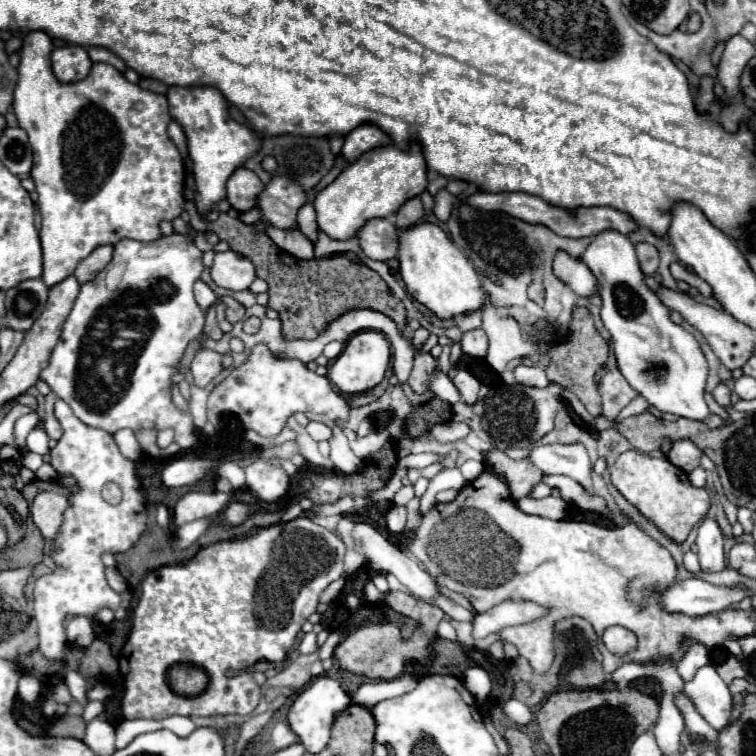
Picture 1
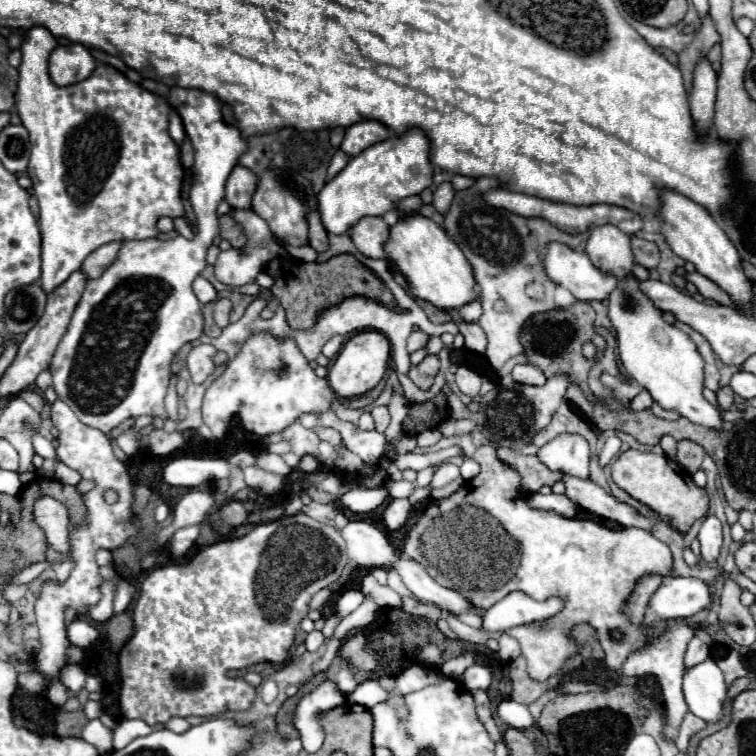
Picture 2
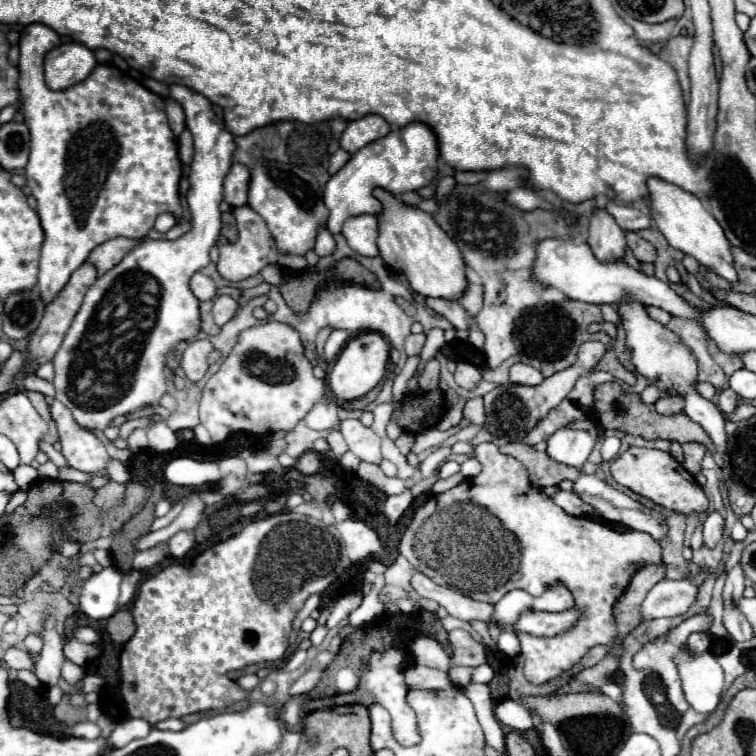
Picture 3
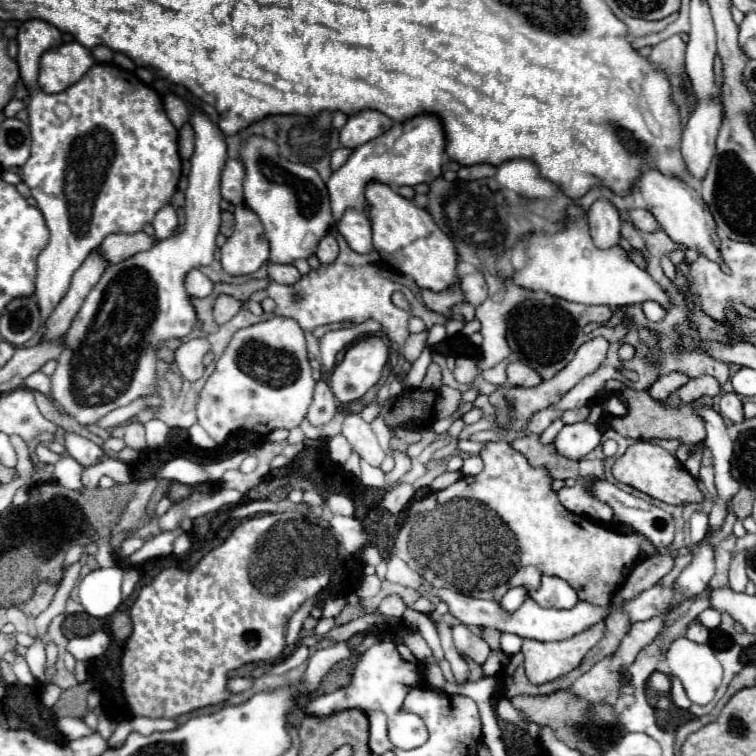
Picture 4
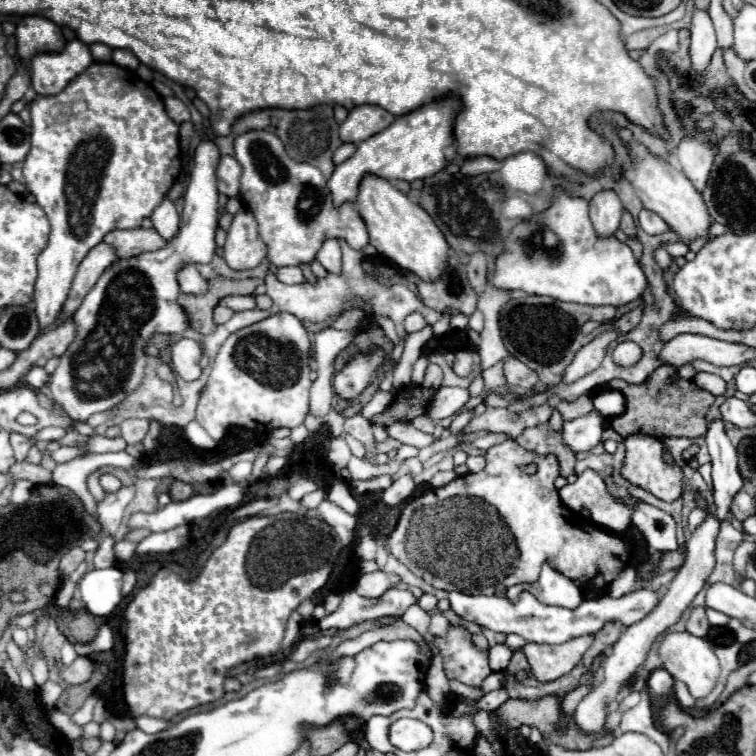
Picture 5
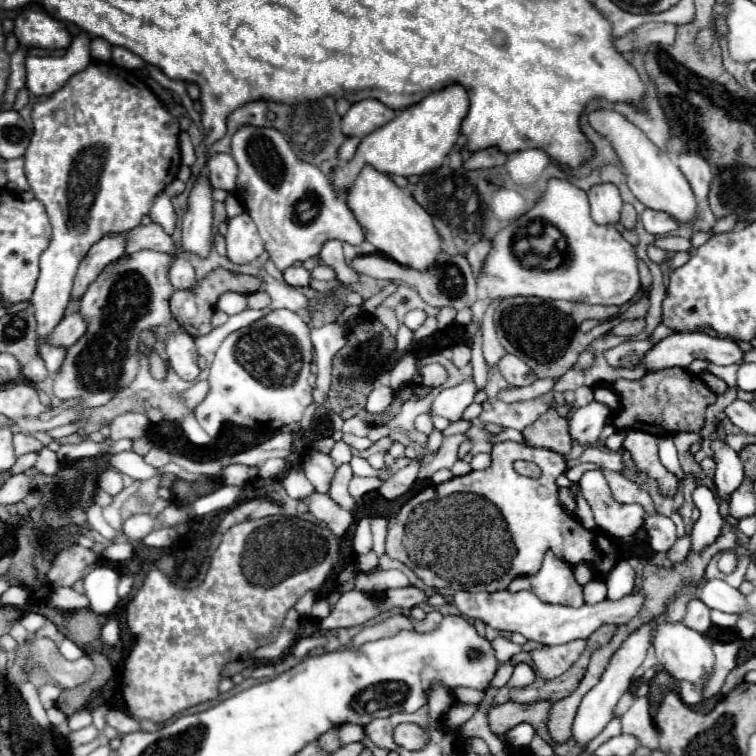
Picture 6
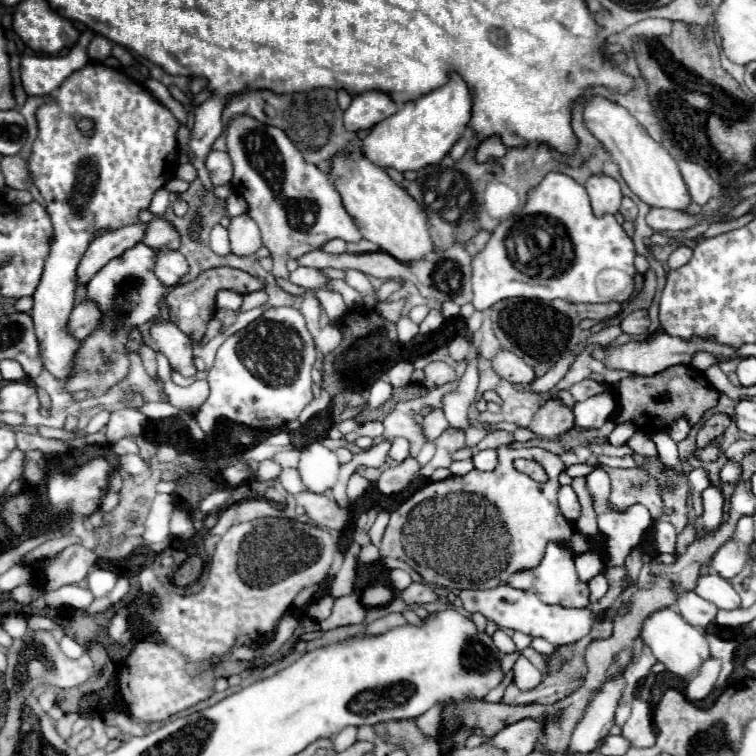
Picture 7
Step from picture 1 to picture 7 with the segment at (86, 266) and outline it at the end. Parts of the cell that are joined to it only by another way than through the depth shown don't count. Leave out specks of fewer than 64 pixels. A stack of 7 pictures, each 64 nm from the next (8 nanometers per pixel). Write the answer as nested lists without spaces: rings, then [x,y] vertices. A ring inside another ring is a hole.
[[[154,218],[148,224],[148,230],[142,242],[150,248],[180,248],[180,234],[172,222],[164,218]]]

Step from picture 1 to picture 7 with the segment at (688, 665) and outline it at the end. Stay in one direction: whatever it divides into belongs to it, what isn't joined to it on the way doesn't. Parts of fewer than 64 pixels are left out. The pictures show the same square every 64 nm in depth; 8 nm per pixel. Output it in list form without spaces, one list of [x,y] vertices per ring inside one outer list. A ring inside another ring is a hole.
[[[686,590],[686,592],[678,594],[676,608],[684,616],[684,620],[688,620],[688,624],[700,626],[700,628],[706,628],[710,622],[714,622],[716,612],[718,612],[716,604],[700,598],[692,590]]]

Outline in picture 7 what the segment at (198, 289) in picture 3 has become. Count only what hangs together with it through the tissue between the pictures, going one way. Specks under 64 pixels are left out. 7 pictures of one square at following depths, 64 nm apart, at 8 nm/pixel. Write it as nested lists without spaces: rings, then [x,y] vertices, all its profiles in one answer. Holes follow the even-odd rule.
[[[156,250],[154,256],[154,274],[166,286],[176,286],[178,278],[188,272],[188,262],[178,250]]]

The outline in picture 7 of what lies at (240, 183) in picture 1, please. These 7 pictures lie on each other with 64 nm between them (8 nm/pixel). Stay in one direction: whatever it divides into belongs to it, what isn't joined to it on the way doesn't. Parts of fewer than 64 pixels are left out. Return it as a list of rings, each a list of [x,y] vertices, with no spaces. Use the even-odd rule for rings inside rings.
[[[212,150],[206,158],[206,170],[210,172],[210,180],[214,186],[222,186],[232,180],[232,162],[228,160],[226,152]]]

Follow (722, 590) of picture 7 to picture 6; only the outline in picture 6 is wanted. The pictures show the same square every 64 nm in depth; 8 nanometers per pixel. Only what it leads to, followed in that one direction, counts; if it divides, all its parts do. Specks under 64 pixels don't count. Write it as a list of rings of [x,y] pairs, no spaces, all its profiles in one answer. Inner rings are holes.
[[[706,580],[700,588],[700,600],[714,610],[744,614],[746,612],[746,598],[740,590],[732,588],[724,580]]]

